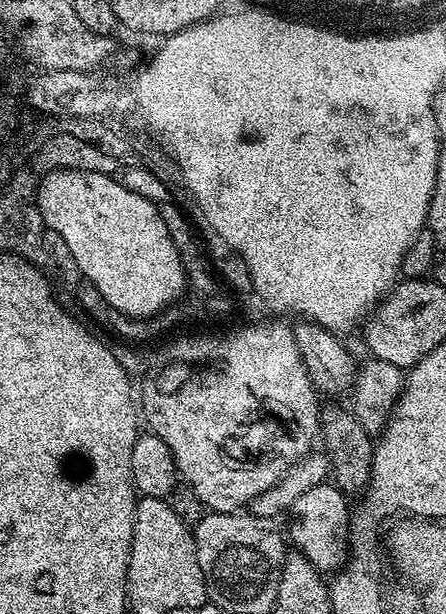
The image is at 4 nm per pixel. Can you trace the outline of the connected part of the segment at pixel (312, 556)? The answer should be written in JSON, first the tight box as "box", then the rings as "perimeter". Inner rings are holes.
{"box":[288,481,351,572],"perimeter":[[[328,481],[323,482],[319,484],[315,488],[308,489],[307,492],[303,494],[303,496],[299,497],[299,500],[294,502],[292,509],[291,509],[291,515],[293,515],[293,519],[289,522],[289,534],[288,537],[291,539],[293,537],[293,542],[296,547],[296,549],[303,555],[307,556],[307,560],[311,560],[311,564],[315,564],[317,566],[317,569],[322,572],[328,572],[328,570],[331,570],[330,572],[337,572],[341,569],[342,566],[345,564],[345,555],[347,553],[347,543],[349,540],[349,515],[351,513],[351,506],[350,503],[345,503],[345,500],[347,500],[346,495],[341,492],[341,490],[338,489],[336,485],[330,484]]]}

